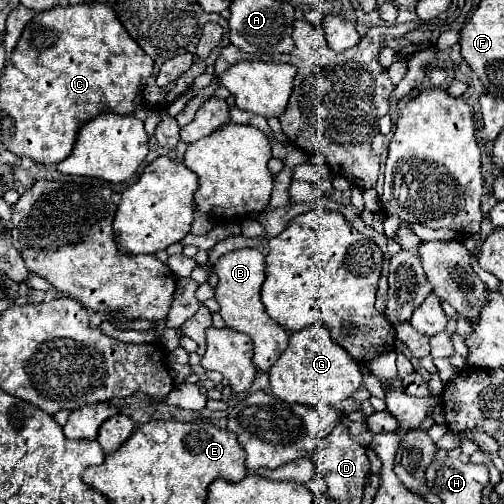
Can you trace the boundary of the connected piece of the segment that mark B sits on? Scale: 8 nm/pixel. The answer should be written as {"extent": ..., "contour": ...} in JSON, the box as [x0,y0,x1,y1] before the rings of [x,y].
{"extent":[214,249,288,371],"contour":[[[238,249],[222,255],[214,263],[214,271],[220,277],[216,285],[216,301],[220,305],[220,315],[226,325],[234,331],[242,331],[252,337],[254,343],[254,365],[262,371],[268,371],[272,363],[288,345],[288,331],[268,317],[266,307],[260,301],[260,287],[266,279],[266,255],[260,249]]]}

